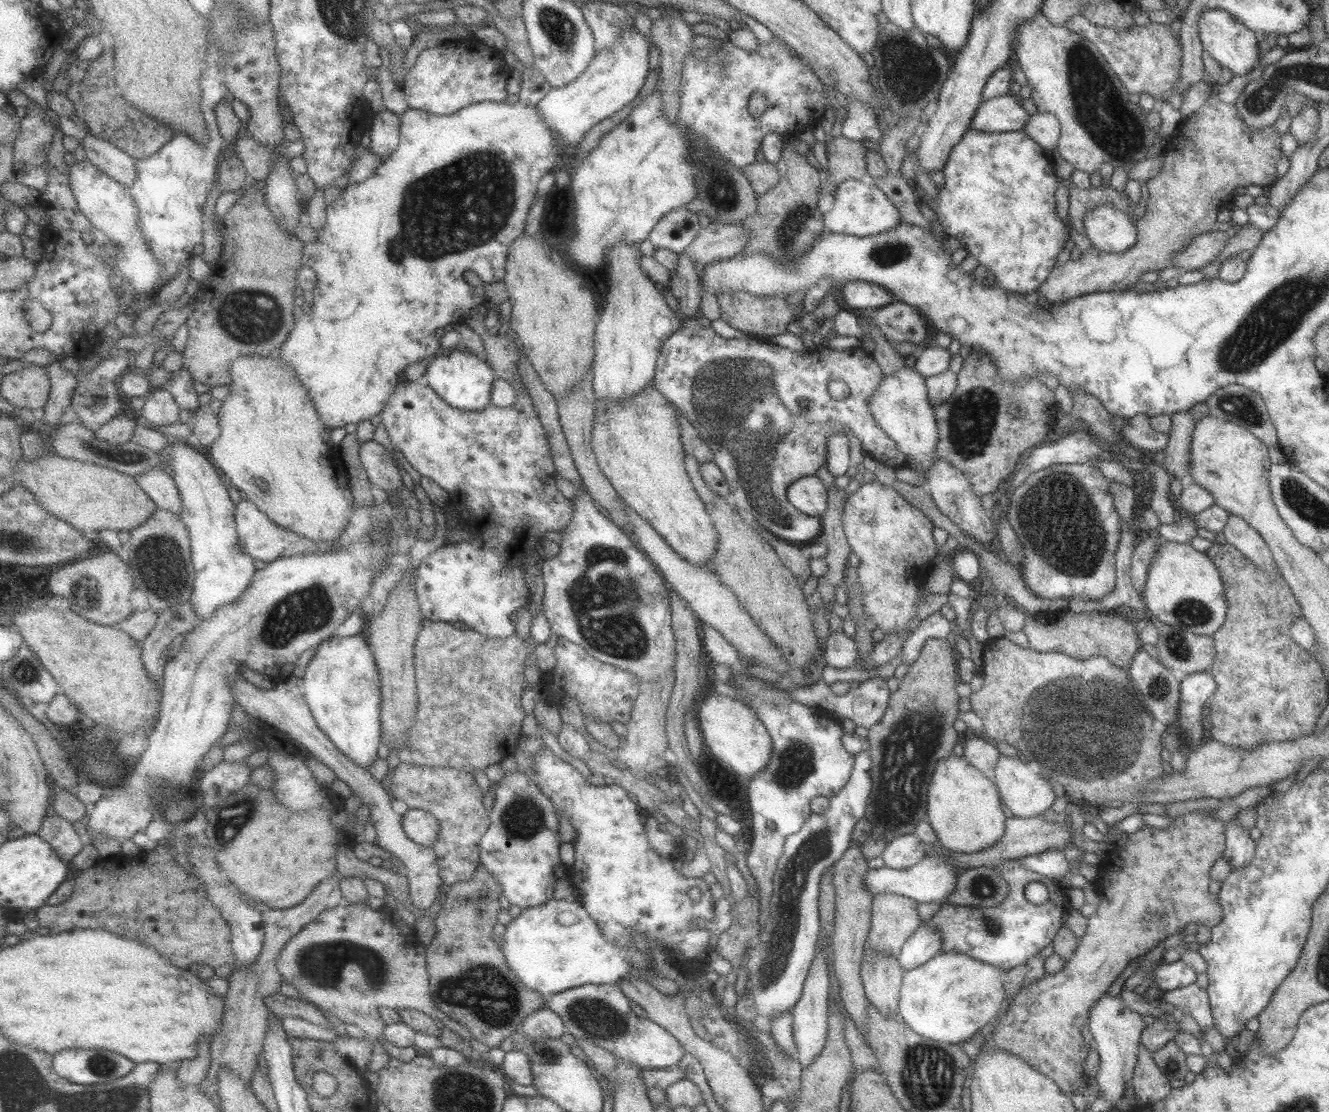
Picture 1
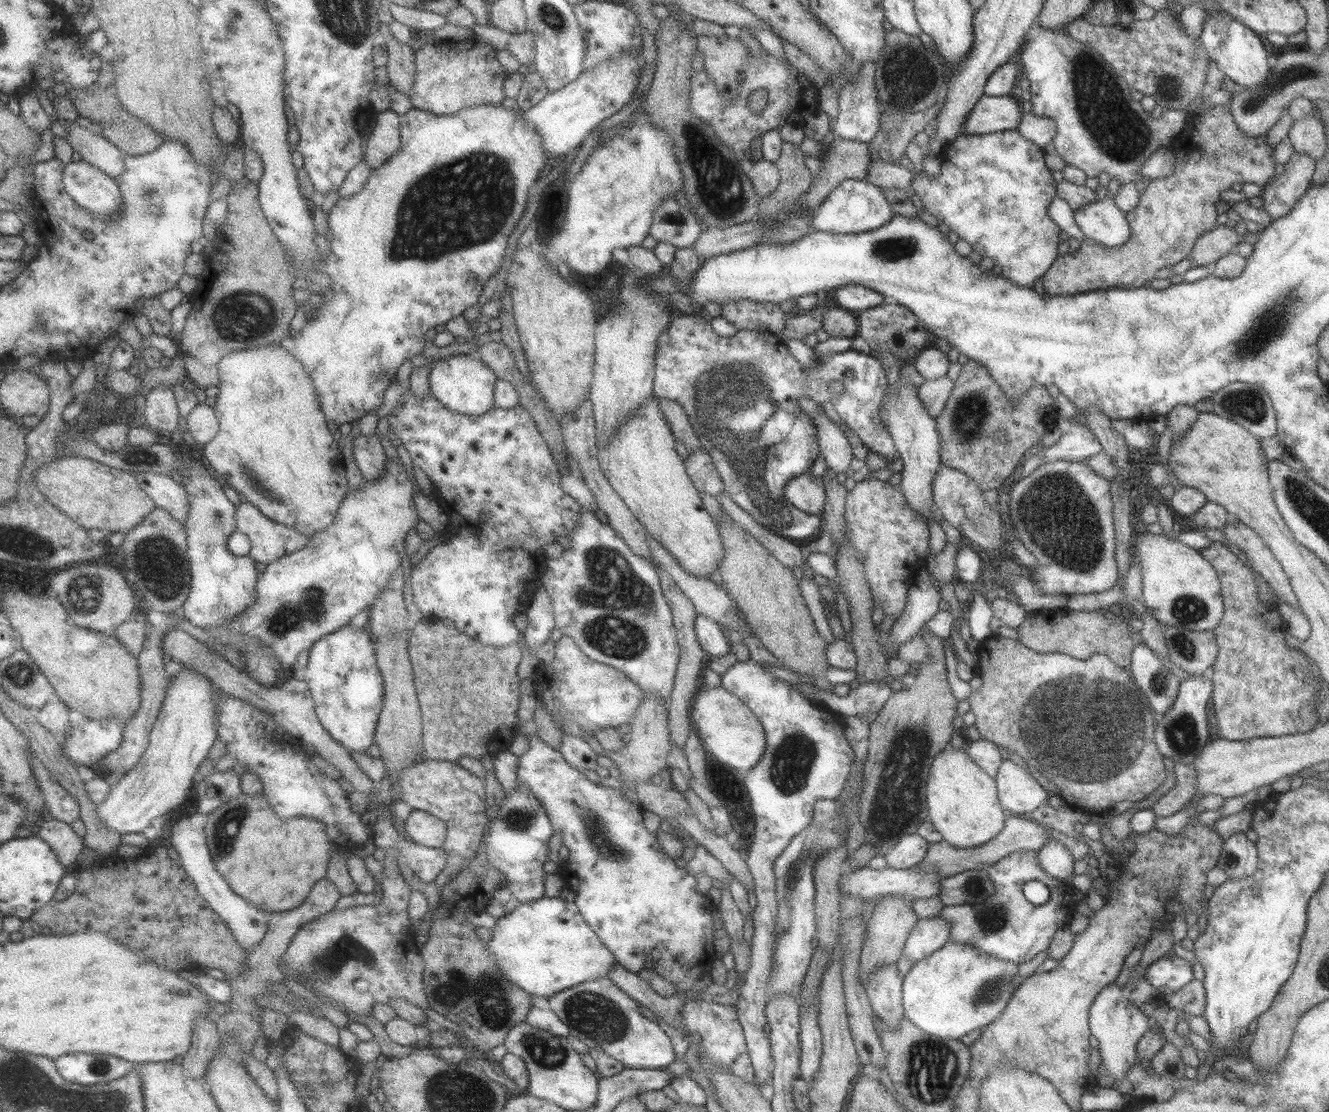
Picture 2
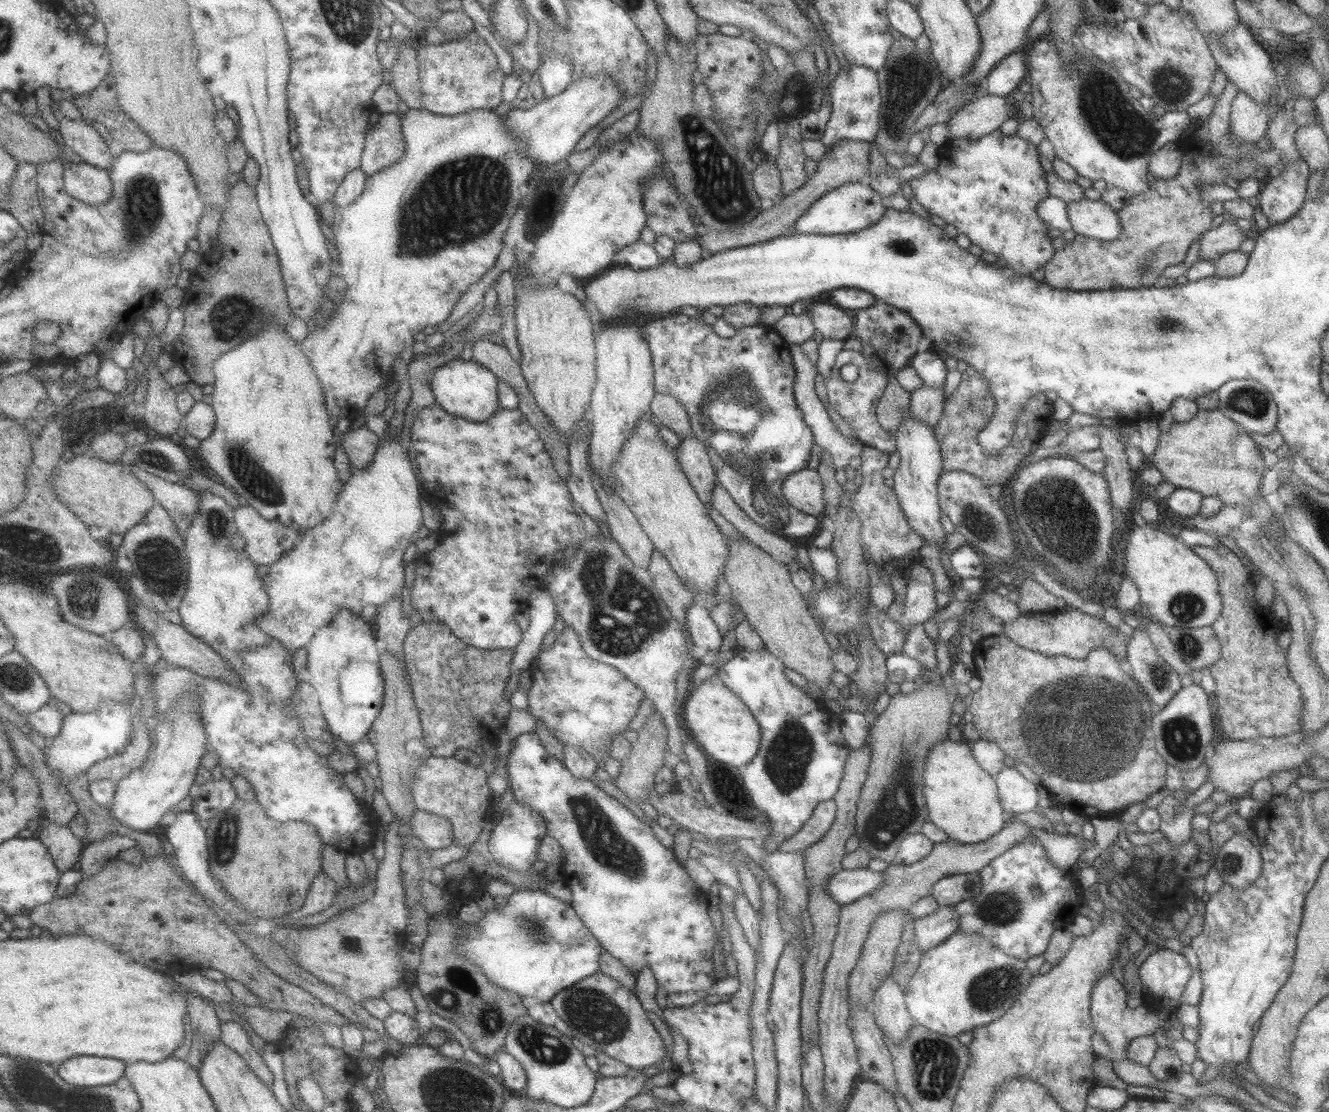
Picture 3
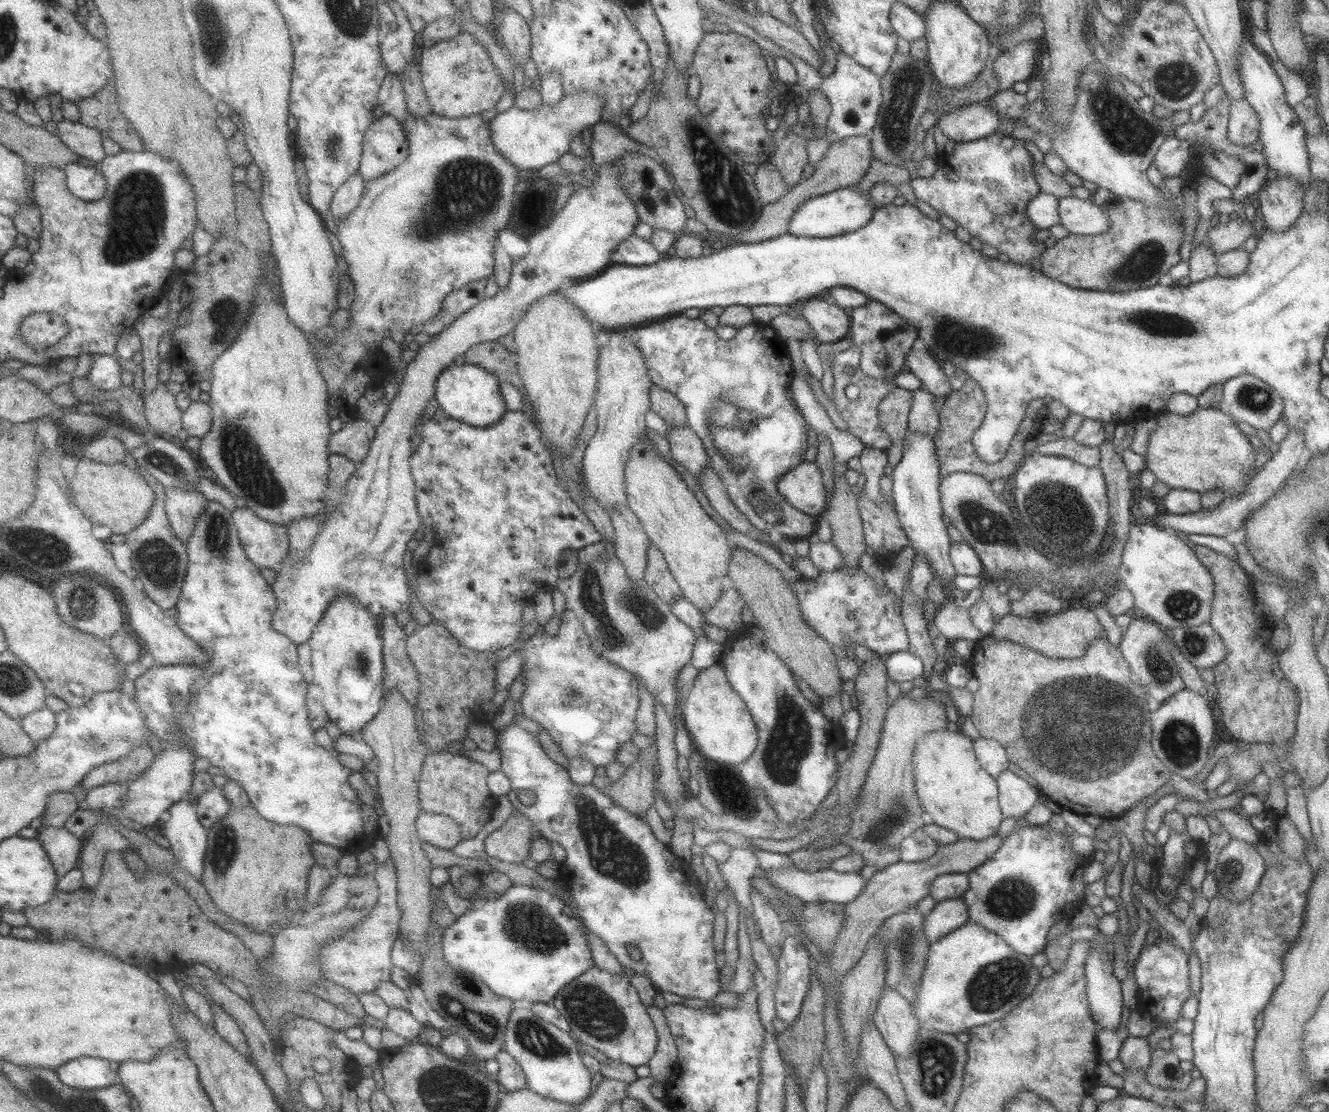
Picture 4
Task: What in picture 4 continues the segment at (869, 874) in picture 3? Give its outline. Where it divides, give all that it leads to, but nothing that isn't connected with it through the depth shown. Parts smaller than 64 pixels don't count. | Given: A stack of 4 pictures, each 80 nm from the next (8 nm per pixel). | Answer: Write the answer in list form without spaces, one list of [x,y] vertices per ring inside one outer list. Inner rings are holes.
[[[781,867],[774,871],[763,870],[766,873],[766,880],[778,890],[783,890],[790,896],[796,896],[803,903],[835,903],[847,904],[861,892],[866,880],[859,875],[858,871],[837,872],[835,869],[823,869],[818,871],[804,871],[799,869],[788,869]]]

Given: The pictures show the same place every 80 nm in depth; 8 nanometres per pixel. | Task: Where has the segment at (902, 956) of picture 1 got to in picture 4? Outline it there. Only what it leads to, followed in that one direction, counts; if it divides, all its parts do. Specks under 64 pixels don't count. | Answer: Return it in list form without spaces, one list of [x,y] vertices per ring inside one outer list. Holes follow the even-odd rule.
[[[962,896],[942,900],[936,903],[933,910],[927,916],[924,916],[923,920],[923,928],[927,940],[931,944],[934,940],[968,922],[967,903]]]

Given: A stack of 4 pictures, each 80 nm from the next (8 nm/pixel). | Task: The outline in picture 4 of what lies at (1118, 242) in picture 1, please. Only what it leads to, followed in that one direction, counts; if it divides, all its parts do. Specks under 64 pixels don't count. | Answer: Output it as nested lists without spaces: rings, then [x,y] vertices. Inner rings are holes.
[[[1067,196],[1058,200],[1059,223],[1067,233],[1095,236],[1103,234],[1109,228],[1103,208],[1095,205],[1091,199],[1082,200],[1080,196]]]

